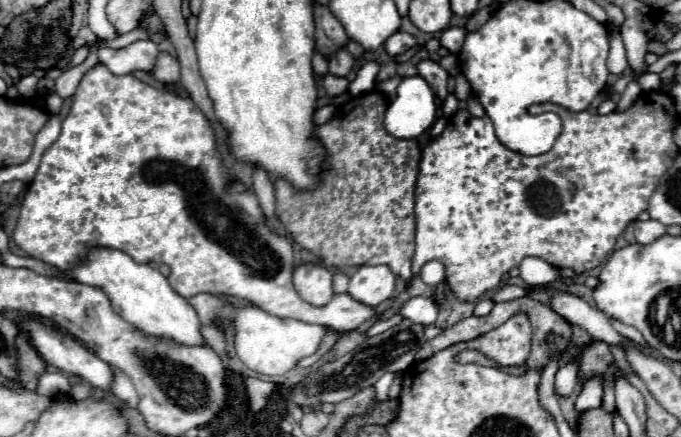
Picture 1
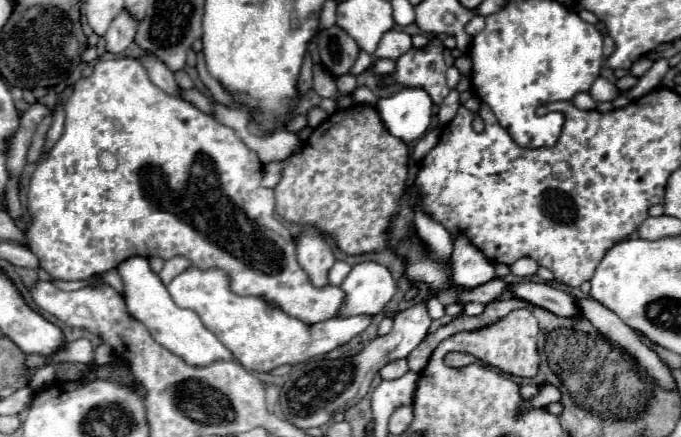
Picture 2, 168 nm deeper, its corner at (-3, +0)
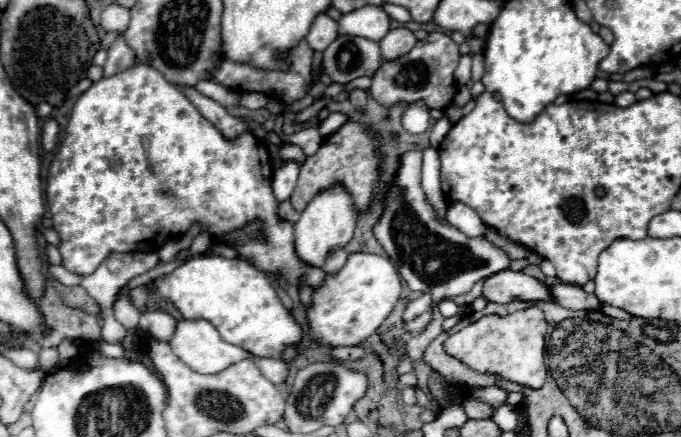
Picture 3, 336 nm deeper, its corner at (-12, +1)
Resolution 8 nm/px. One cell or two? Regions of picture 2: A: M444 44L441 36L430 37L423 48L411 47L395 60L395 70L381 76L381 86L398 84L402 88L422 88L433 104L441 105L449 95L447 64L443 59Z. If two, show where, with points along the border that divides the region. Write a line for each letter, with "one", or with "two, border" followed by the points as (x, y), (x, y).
A: one

